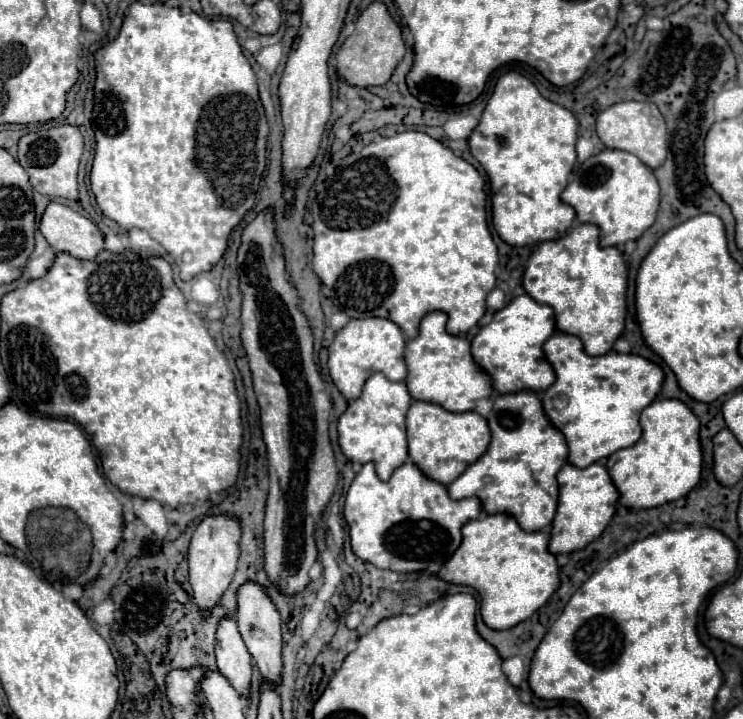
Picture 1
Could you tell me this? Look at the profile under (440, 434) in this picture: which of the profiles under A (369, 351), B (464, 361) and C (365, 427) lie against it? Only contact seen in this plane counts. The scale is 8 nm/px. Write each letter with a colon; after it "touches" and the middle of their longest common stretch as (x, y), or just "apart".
A: apart
B: touches (442, 406)
C: touches (405, 430)

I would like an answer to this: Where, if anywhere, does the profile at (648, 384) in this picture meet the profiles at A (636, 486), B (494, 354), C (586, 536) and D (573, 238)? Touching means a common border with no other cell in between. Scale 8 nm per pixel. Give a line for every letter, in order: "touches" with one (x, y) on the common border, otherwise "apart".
A: touches (641, 431)
B: touches (548, 361)
C: touches (585, 466)
D: touches (582, 344)

